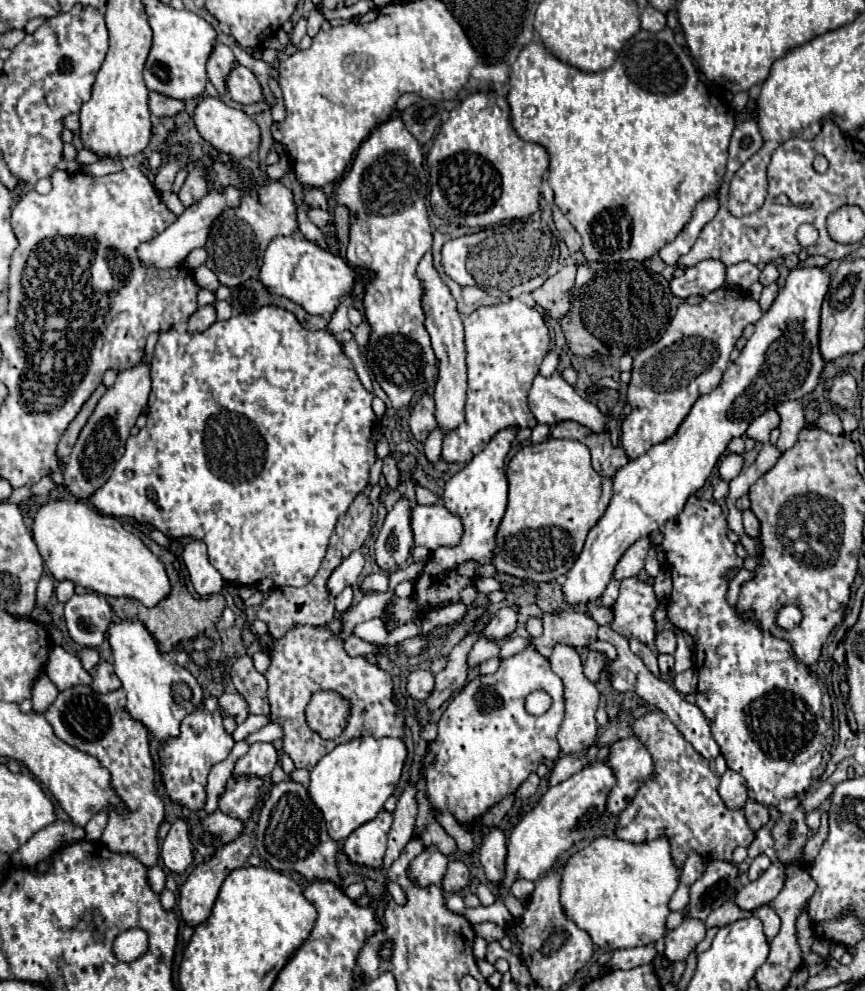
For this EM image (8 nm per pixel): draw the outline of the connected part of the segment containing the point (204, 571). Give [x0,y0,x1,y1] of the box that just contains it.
[182,540,224,596]

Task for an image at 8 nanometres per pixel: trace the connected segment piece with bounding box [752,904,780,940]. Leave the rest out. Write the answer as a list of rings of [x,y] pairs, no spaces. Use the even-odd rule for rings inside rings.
[[[768,904],[752,910],[752,916],[756,916],[756,918],[762,920],[764,932],[766,932],[766,938],[768,938],[768,940],[772,940],[772,938],[778,934],[778,930],[780,930],[780,916],[778,916]]]

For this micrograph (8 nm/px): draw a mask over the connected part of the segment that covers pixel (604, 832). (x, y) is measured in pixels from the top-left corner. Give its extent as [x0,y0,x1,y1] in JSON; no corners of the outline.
[498,764,616,896]

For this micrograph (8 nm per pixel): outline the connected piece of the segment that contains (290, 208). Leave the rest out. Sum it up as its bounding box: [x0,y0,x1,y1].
[206,180,298,288]

